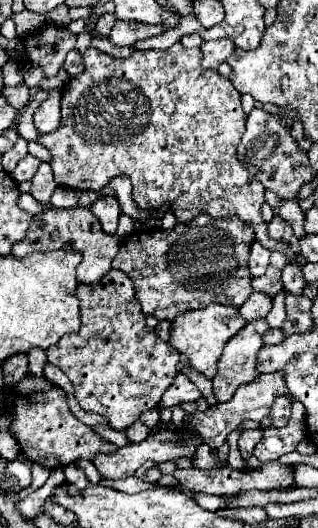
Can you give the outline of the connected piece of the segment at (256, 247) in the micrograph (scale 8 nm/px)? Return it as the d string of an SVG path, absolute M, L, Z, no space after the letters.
M255 242L251 246L251 256L249 256L249 272L251 272L251 276L255 278L255 276L265 274L267 266L269 266L269 250L263 248L259 242Z

